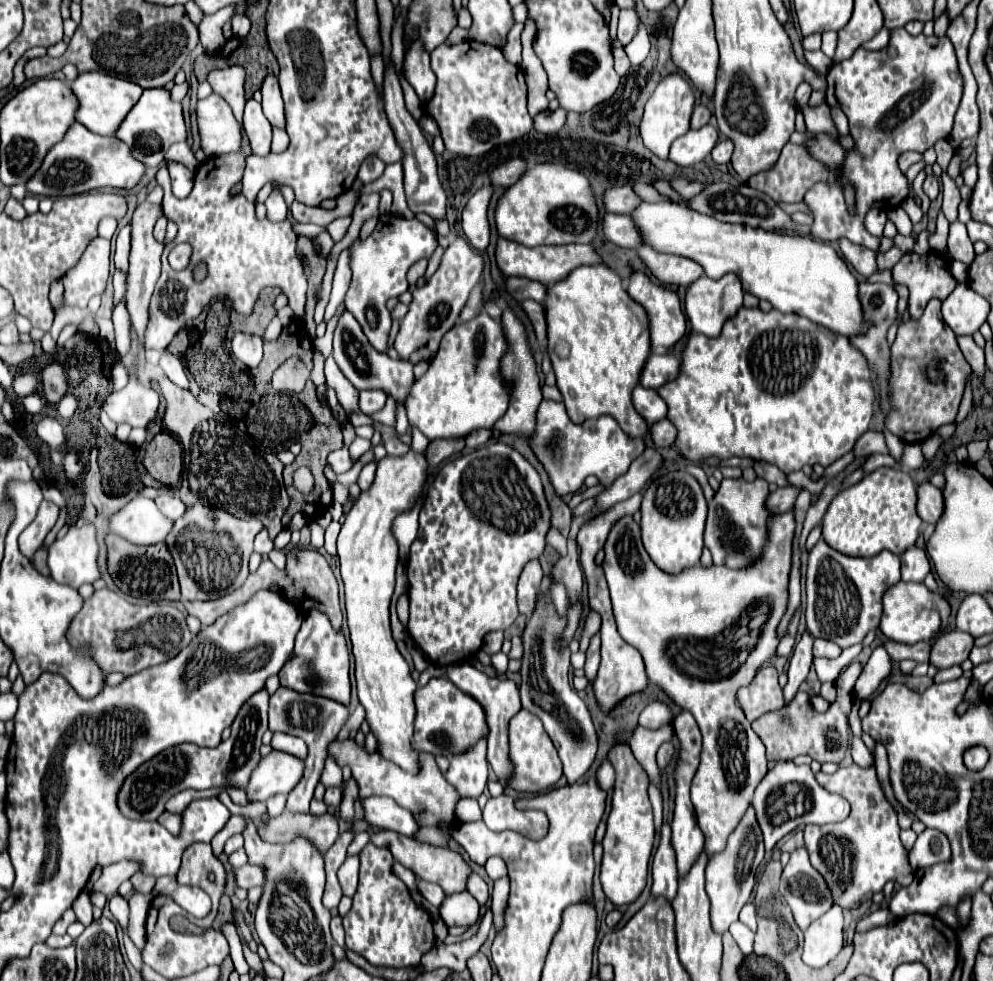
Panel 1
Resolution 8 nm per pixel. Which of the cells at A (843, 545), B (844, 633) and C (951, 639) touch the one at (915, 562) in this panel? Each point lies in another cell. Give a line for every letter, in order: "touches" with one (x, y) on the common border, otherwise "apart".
A: touches (906, 548)
B: touches (900, 567)
C: apart

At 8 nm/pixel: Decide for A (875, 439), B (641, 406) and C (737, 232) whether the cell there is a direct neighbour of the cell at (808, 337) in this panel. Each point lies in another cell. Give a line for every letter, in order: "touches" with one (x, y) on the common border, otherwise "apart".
A: touches (858, 438)
B: touches (663, 400)
C: touches (811, 321)

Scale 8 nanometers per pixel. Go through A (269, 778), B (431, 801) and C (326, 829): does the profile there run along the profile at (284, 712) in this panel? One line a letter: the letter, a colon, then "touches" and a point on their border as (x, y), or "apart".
A: touches (298, 780)
B: touches (328, 744)
C: touches (296, 812)

